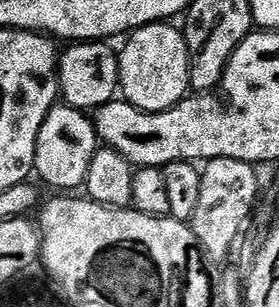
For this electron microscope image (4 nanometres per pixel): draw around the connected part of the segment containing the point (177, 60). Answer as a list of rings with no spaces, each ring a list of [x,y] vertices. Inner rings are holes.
[[[170,21],[151,22],[140,30],[131,31],[119,55],[119,88],[130,106],[150,114],[171,110],[188,97],[191,90],[189,68],[191,57],[182,29]]]

